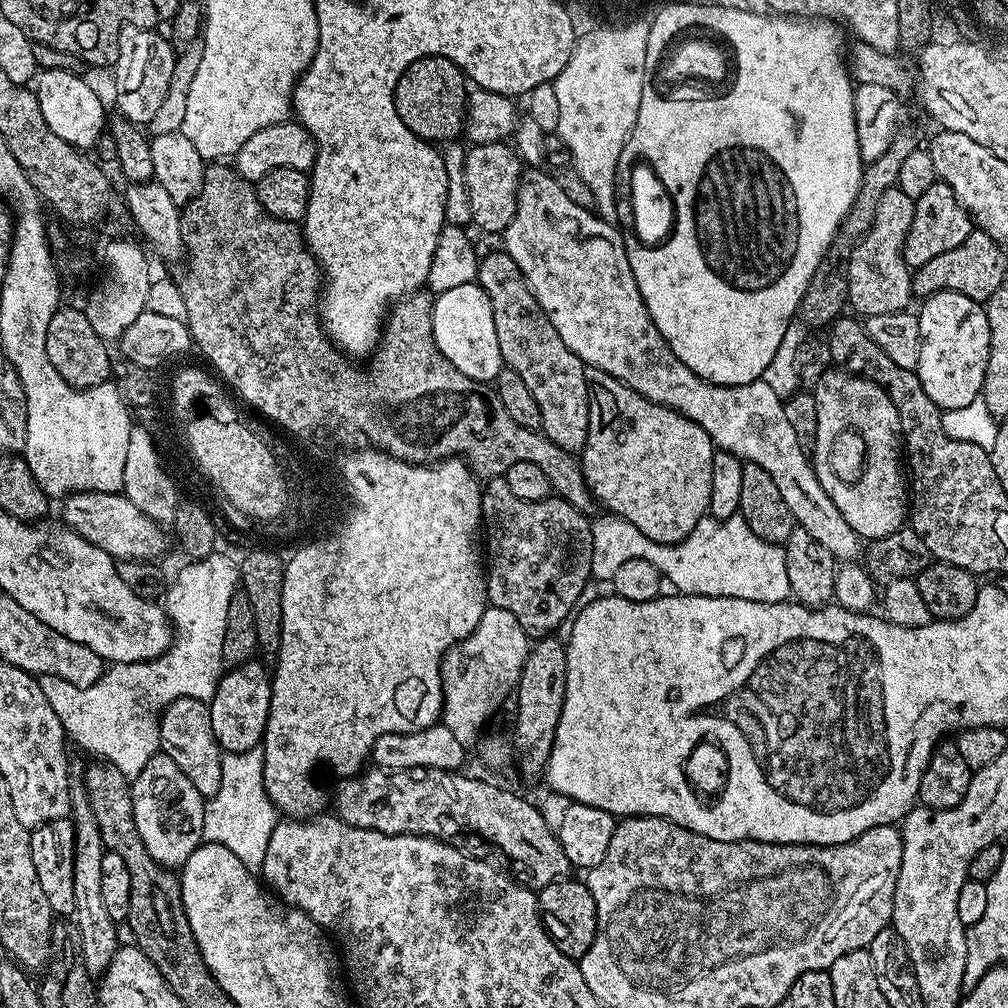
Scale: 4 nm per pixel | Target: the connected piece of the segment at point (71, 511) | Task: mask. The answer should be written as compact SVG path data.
M73 492L71 496L63 497L62 504L63 523L86 538L86 542L106 550L106 554L117 561L155 561L156 555L164 548L165 529L142 514L142 510L138 510L138 506L134 506L129 497L120 492Z

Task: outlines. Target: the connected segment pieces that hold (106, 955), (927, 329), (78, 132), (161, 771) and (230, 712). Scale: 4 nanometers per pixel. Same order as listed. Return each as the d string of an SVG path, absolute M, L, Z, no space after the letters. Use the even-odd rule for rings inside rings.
M83 783L72 785L72 811L70 819L76 826L76 845L74 846L74 910L71 919L80 931L80 957L86 970L99 978L110 966L114 954L121 948L116 933L118 922L110 918L106 911L106 901L102 899L102 858L106 851L98 834L98 822L94 822L94 810L90 810L88 796Z
M936 292L923 301L918 308L920 318L920 353L916 377L922 382L930 402L941 410L958 410L961 406L970 406L970 402L981 399L984 391L986 358L990 354L990 326L985 305L979 300L966 298L966 294L957 292Z
M48 68L39 73L34 80L34 91L38 98L38 106L42 106L42 118L46 118L46 126L52 127L54 134L62 138L62 142L68 142L70 146L81 150L95 149L100 136L105 135L104 128L104 104L100 96L80 76L67 72L64 68Z
M157 754L146 762L142 774L131 781L132 801L134 802L134 822L138 822L138 834L146 842L146 850L159 864L182 866L190 854L204 840L205 797L194 790L194 782L178 770L174 758Z
M253 658L237 668L227 669L208 704L210 726L214 726L214 738L224 752L245 752L261 747L270 714L272 678L269 669L264 669L259 662L259 659Z

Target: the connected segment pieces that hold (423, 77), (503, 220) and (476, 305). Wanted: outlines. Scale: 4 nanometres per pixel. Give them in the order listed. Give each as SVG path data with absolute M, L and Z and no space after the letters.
M424 56L421 60L414 61L398 78L394 92L394 106L398 110L398 118L422 142L429 142L428 140L455 141L459 137L456 135L464 132L467 103L466 77L454 61L448 60L444 56Z
M507 143L472 144L464 154L464 185L472 211L472 224L481 232L503 233L514 218L516 187L520 184L522 161Z
M473 282L466 286L454 286L454 290L446 290L435 297L432 304L432 329L434 330L434 342L438 350L450 361L466 378L474 378L481 382L495 381L500 373L502 361L498 350L498 334L494 334L494 314L490 306L490 298L486 290L482 290L479 284Z

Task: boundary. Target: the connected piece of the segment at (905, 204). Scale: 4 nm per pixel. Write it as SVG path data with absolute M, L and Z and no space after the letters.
M898 186L888 188L876 207L874 226L870 226L863 240L854 246L848 267L848 304L857 317L903 312L911 305L908 303L913 303L913 269L909 268L904 257L904 243L910 222L914 222L915 205L910 194Z

